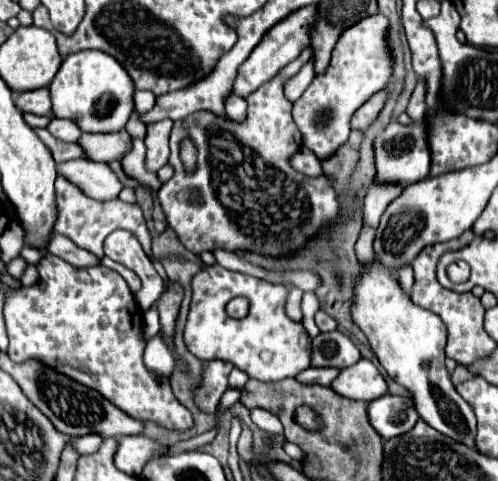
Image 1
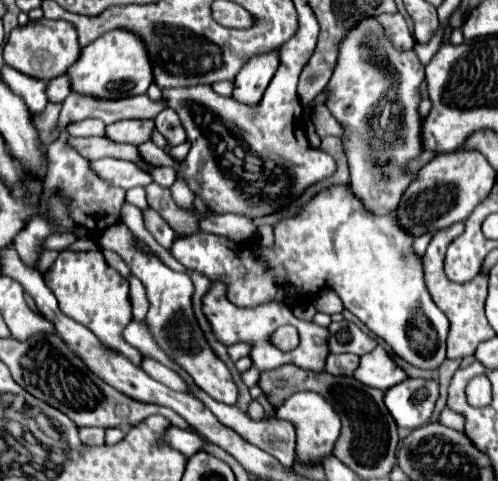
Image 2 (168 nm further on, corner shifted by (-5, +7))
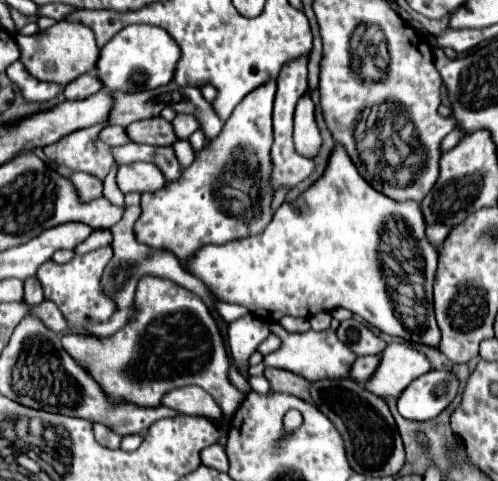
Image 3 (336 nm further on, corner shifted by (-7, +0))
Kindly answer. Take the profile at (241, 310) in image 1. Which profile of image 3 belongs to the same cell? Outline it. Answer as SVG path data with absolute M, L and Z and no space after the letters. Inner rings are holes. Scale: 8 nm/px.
M336 145L334 153L330 155L326 173L294 203L282 203L282 207L274 213L270 225L262 233L224 245L204 245L202 251L196 251L196 255L192 255L188 263L184 263L184 269L196 275L220 301L242 305L252 315L266 321L280 321L284 315L310 319L320 311L344 307L382 333L400 337L414 345L428 345L438 349L442 335L434 317L432 303L432 279L438 255L436 247L428 243L424 229L426 225L416 201L398 203L376 191L368 181L360 177L346 151ZM388 219L400 219L408 223L408 229L416 239L416 247L420 247L420 255L424 255L424 285L414 285L412 299L392 299L386 287L386 275L380 267L380 231L384 231L384 223L388 223Z

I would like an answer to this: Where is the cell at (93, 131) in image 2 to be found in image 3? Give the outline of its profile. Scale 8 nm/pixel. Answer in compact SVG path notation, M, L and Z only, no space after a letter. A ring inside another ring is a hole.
M120 125L104 127L104 129L100 131L98 139L100 139L102 143L108 143L110 147L114 147L114 145L126 145L126 143L128 143L128 137L126 137L126 133L124 133L124 127L120 127Z

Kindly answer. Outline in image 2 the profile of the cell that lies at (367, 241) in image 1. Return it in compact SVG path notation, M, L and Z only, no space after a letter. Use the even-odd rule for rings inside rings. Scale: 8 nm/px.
M364 18L360 20L348 34L346 38L340 40L338 44L338 60L336 60L336 68L334 74L326 86L328 92L328 100L326 106L332 112L332 116L338 120L338 124L344 130L344 138L342 138L342 146L344 146L344 154L348 158L348 166L350 166L350 186L352 192L368 206L374 208L376 212L388 212L390 208L396 208L402 200L402 194L406 192L406 188L410 186L410 182L414 180L412 174L402 172L402 168L410 162L416 160L422 154L422 116L418 112L418 104L422 100L420 96L420 84L424 80L424 66L420 64L418 56L414 50L398 50L386 36L382 24L376 18ZM378 48L382 50L382 56L386 56L386 64L390 64L390 72L380 70L376 64L370 64L370 56L378 56ZM390 84L394 84L394 88L398 88L398 104L402 104L402 116L400 116L400 128L394 134L392 146L388 148L384 142L380 144L372 132L370 132L370 116L374 116L374 108L376 104L382 100L382 96L386 96L386 88L390 88Z

